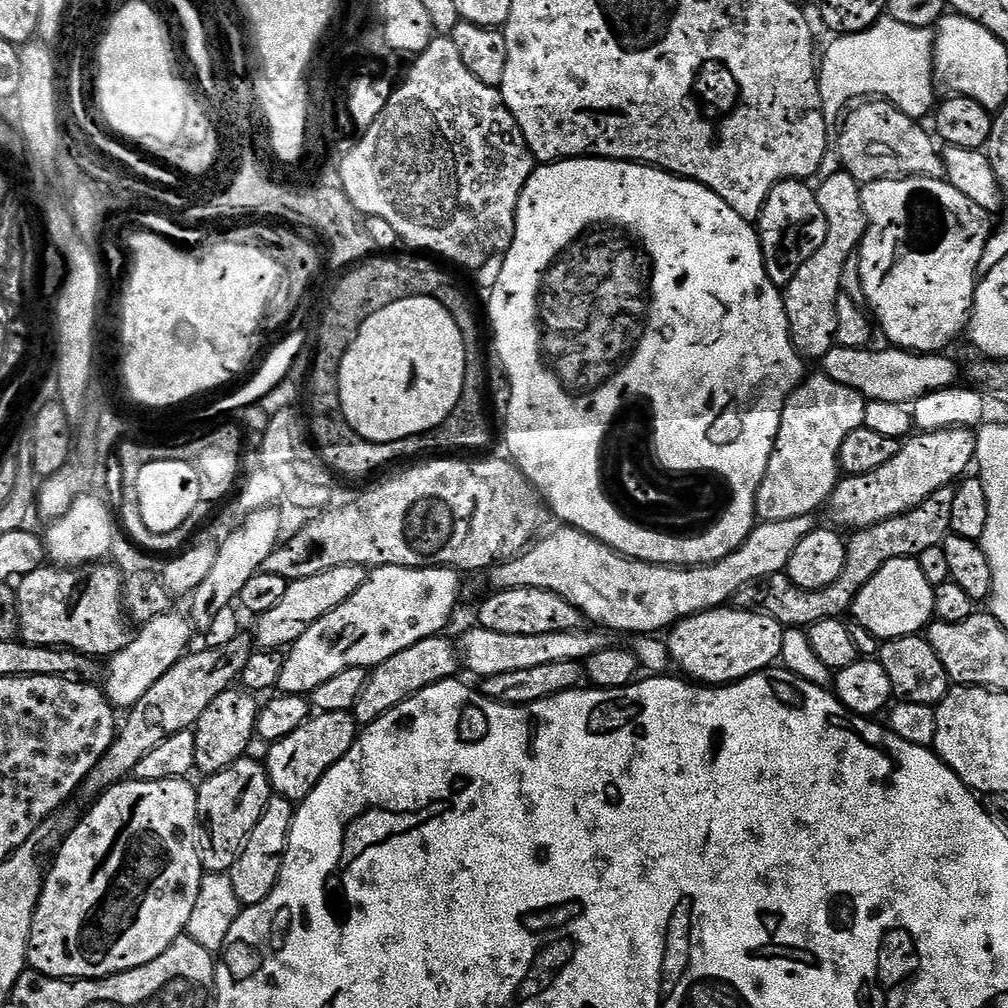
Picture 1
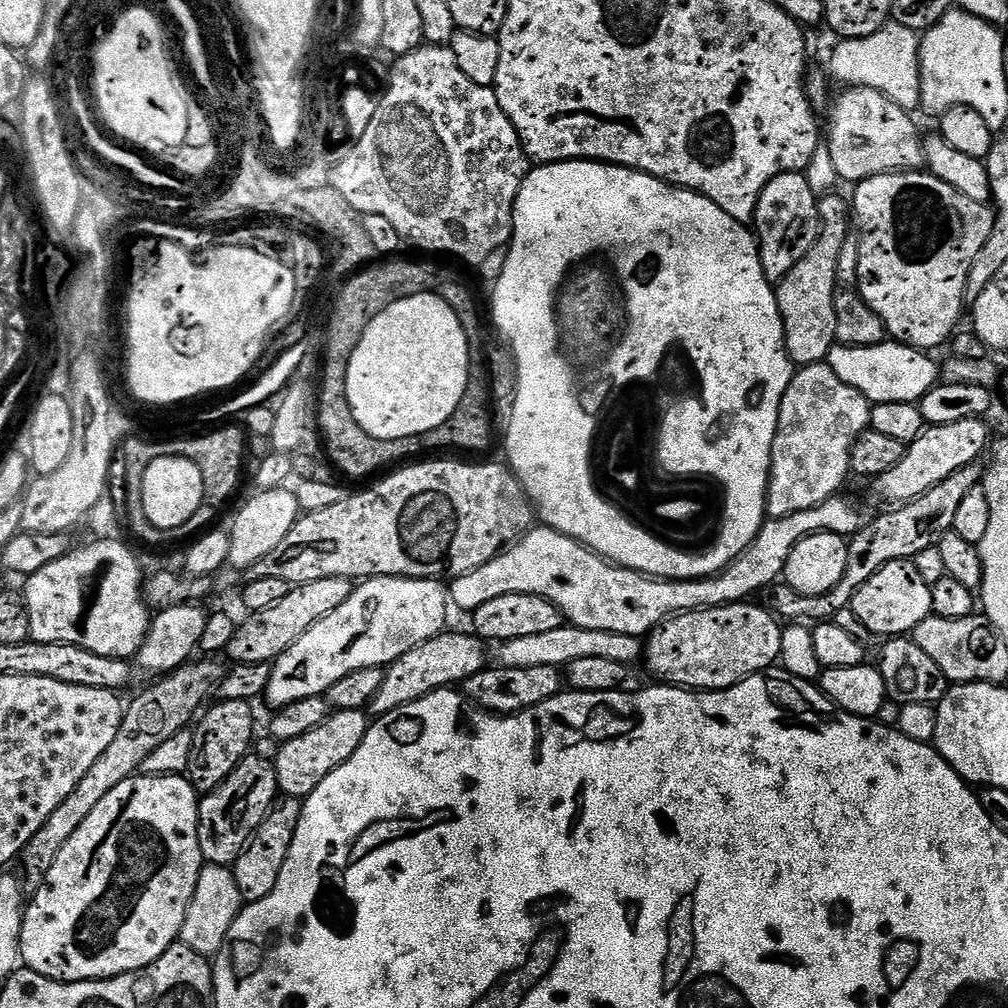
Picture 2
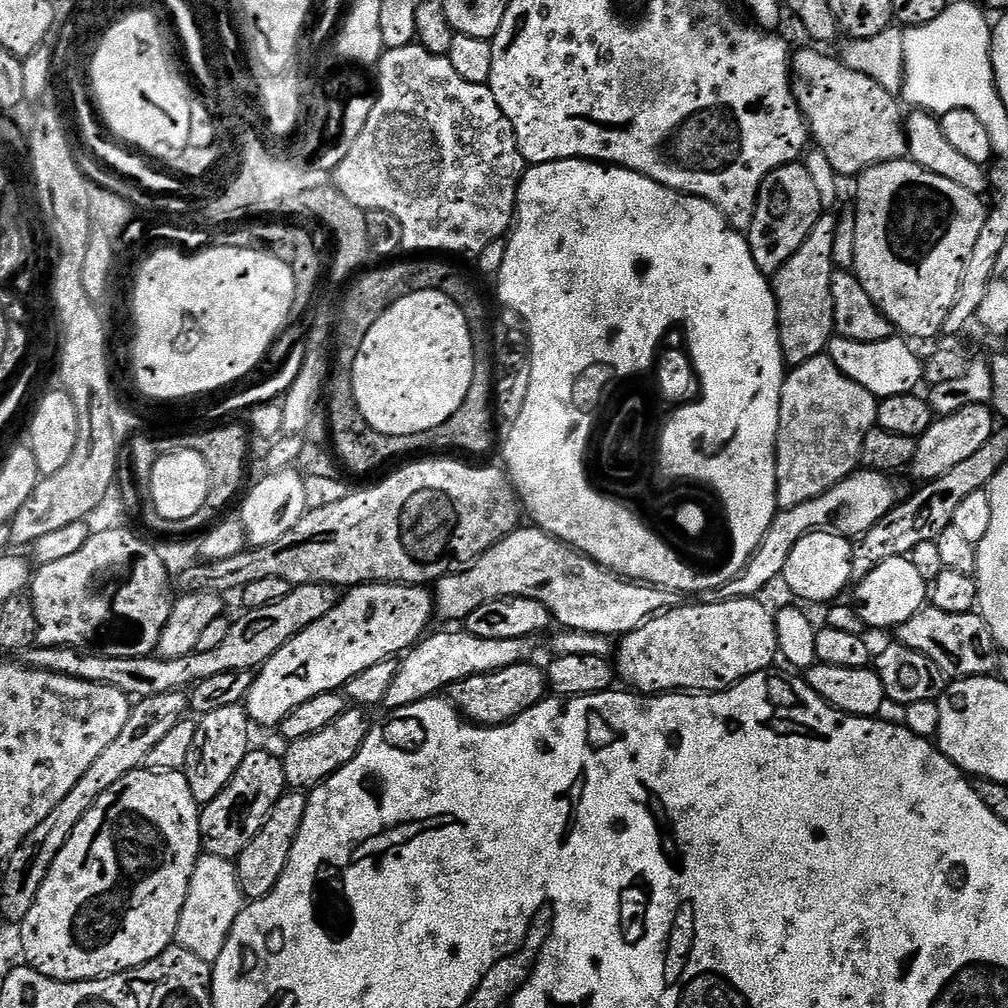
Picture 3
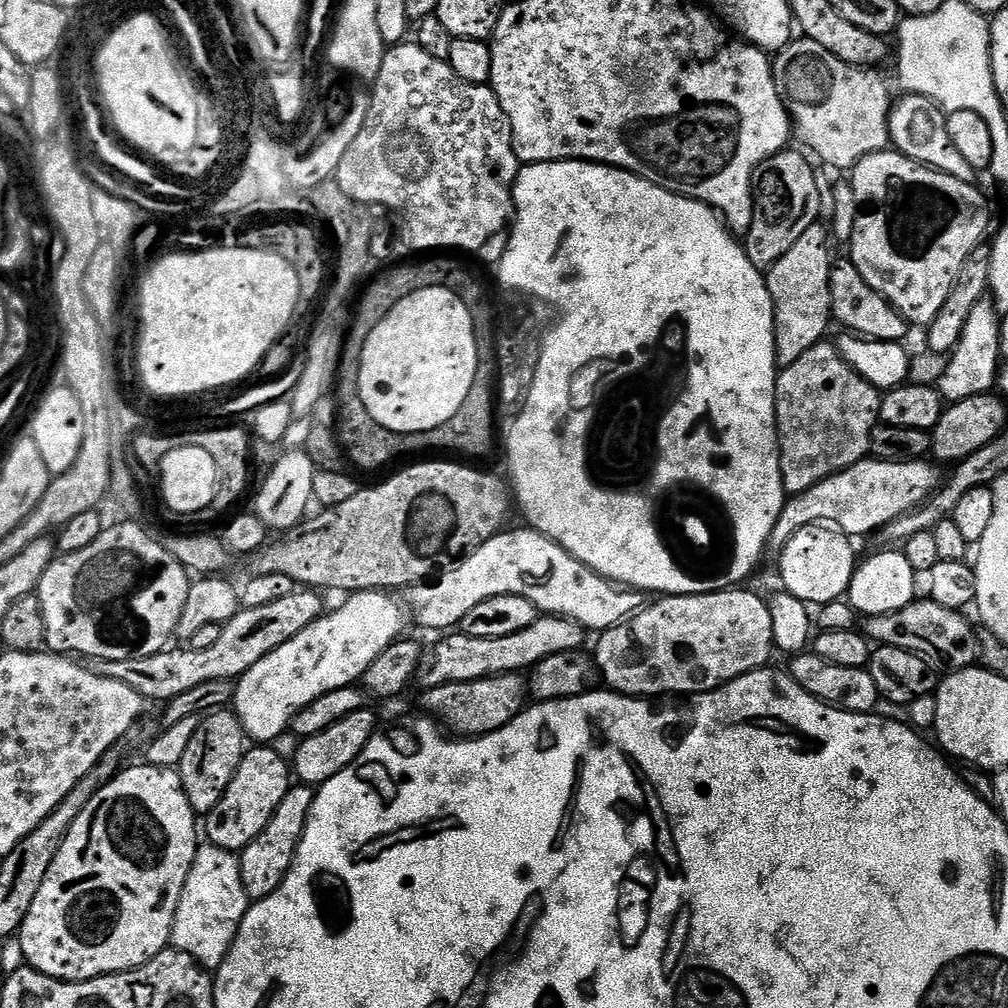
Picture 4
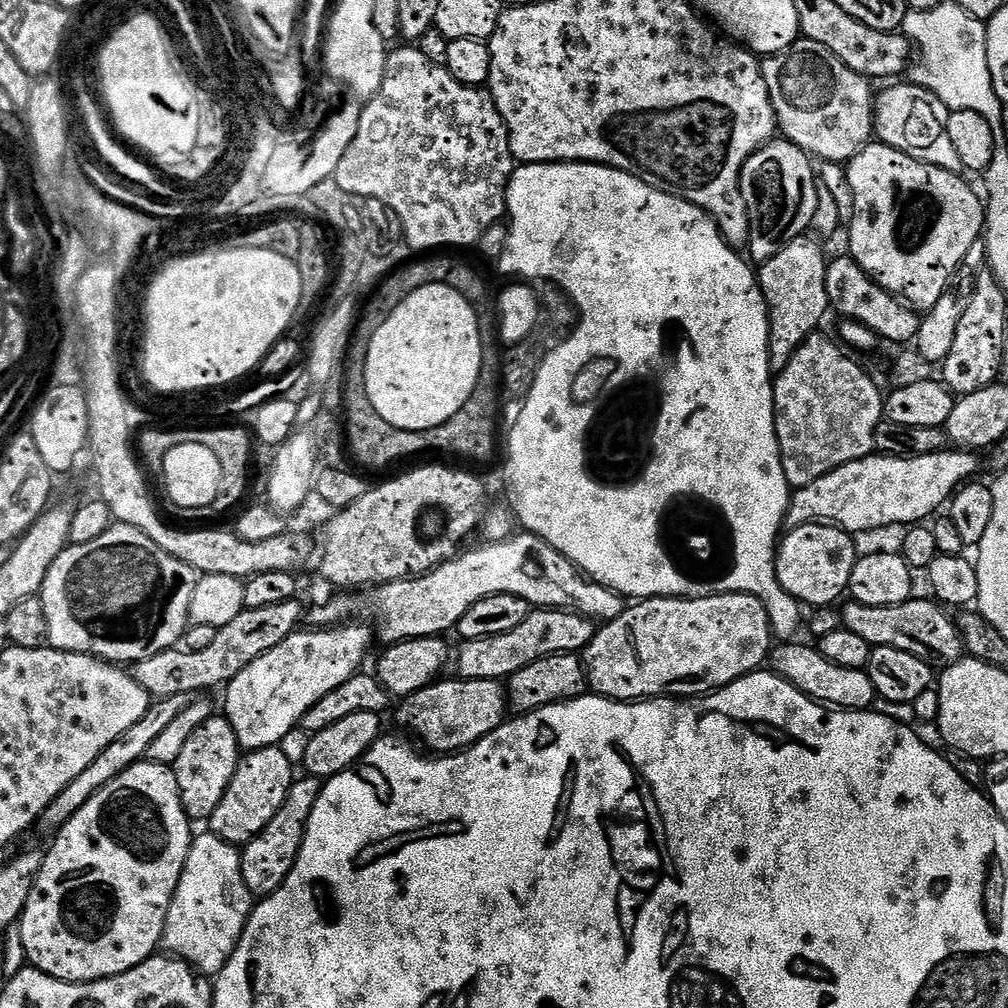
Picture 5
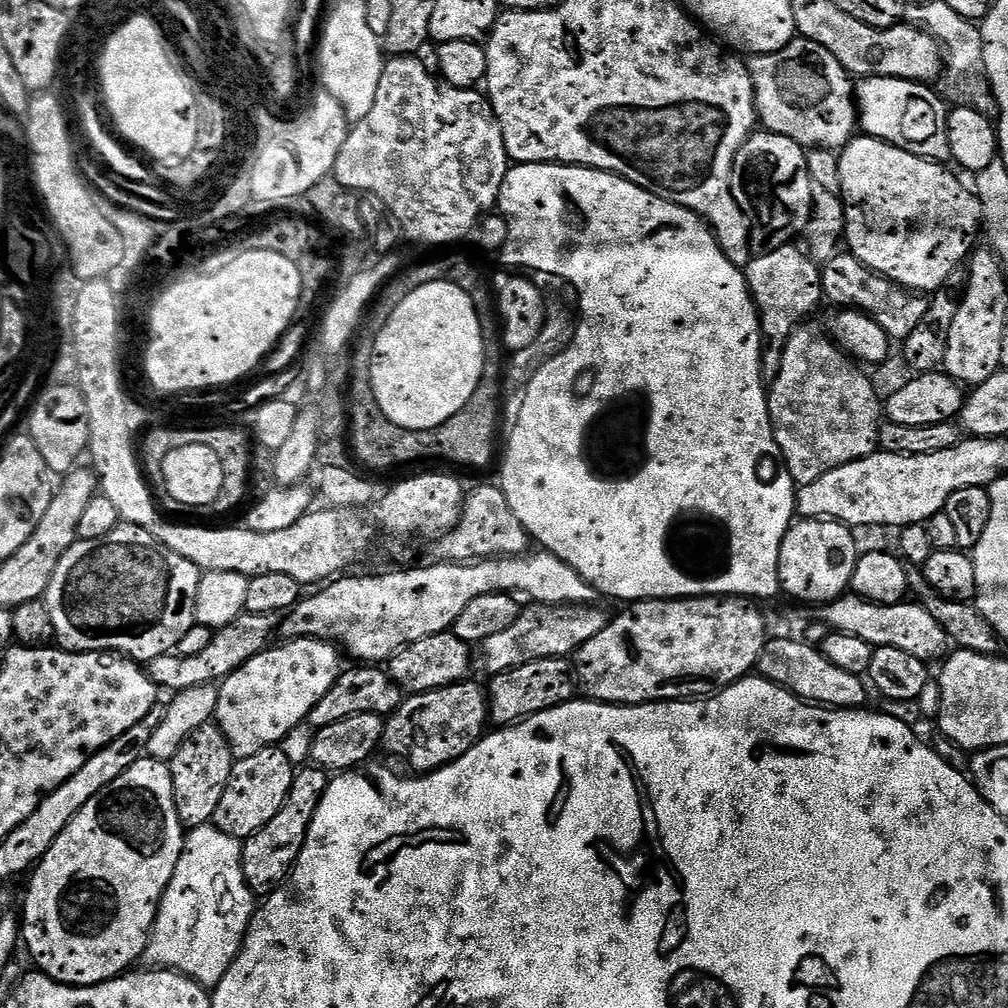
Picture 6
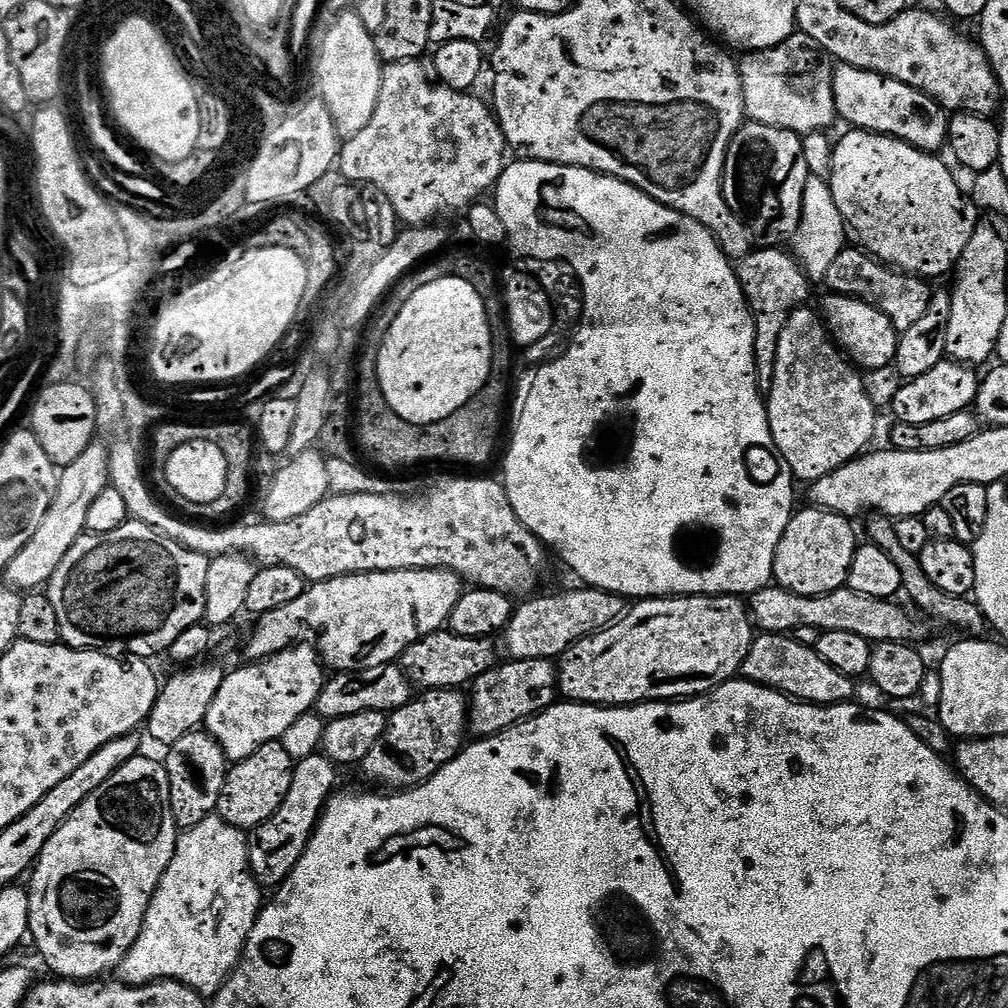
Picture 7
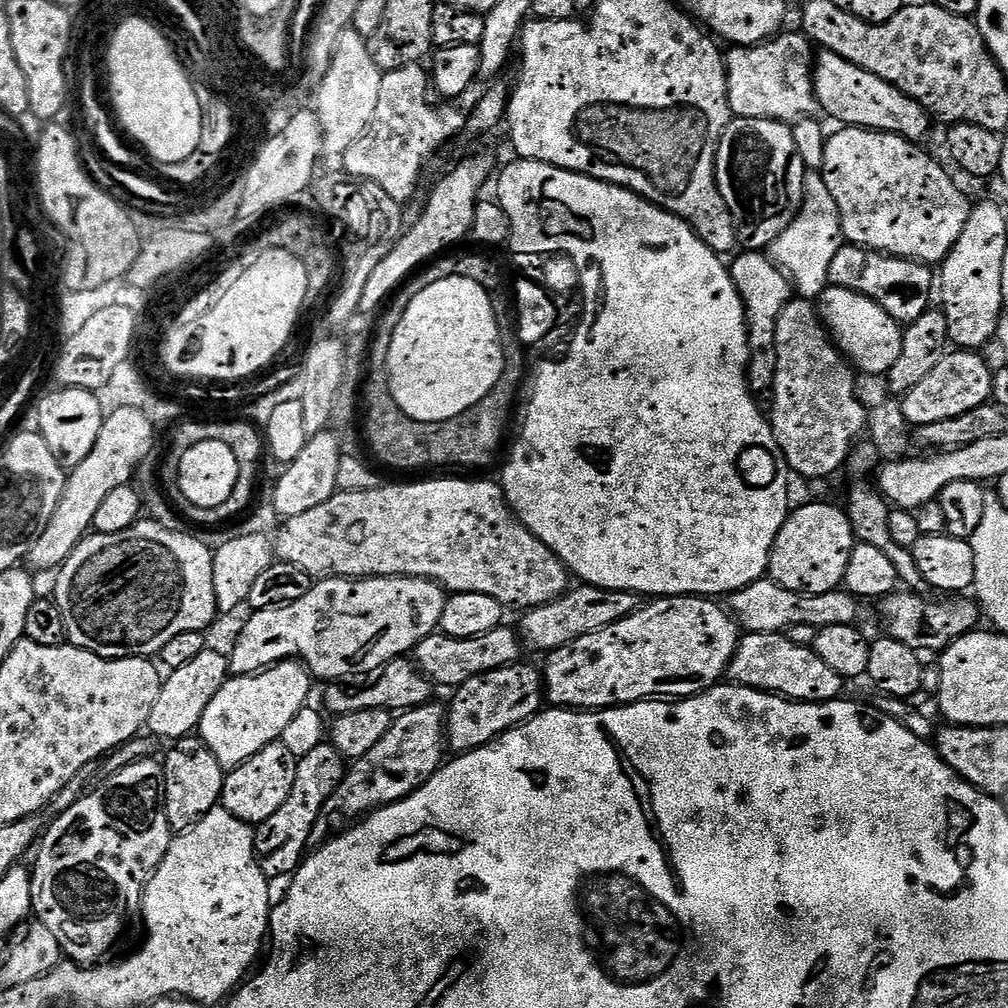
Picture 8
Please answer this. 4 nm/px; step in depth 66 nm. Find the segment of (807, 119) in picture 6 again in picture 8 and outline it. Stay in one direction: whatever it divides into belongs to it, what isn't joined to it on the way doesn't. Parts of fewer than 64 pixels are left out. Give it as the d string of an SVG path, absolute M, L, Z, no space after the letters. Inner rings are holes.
M785 34L777 35L775 38L762 43L750 44L747 46L732 46L727 49L724 57L724 69L726 70L726 86L728 87L728 110L733 117L741 116L742 118L754 118L755 120L779 120L781 122L795 122L801 118L808 118L813 115L812 111L817 111L816 90L812 87L812 77L810 75L810 60L807 60L804 55L807 54L810 44L803 35L784 36Z

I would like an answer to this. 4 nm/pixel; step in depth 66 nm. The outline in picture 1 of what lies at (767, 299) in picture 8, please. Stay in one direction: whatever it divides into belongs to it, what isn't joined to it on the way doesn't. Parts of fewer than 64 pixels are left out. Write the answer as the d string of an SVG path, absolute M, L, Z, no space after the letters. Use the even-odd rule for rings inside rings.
M835 171L828 172L822 188L816 190L818 206L822 206L822 214L826 214L828 223L826 242L822 242L822 246L814 250L814 255L808 259L806 266L798 270L794 282L790 282L782 292L792 344L801 357L816 362L823 361L824 357L837 347L838 298L842 294L842 270L848 257L859 249L860 239L864 237L866 227L861 184L846 171Z

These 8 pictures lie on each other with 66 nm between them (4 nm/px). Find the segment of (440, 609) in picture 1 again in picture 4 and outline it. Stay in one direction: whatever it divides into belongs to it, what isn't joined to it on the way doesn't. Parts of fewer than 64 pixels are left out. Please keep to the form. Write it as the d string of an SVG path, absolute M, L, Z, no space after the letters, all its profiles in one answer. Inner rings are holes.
M391 591L382 592L354 592L347 597L348 600L341 608L329 611L319 616L302 634L290 638L290 642L282 642L278 650L266 654L262 662L250 666L246 674L235 681L236 699L234 711L244 728L245 737L254 739L256 742L271 742L278 735L289 731L292 719L303 708L310 706L322 694L330 694L330 690L338 690L355 685L363 677L364 671L390 646L395 640L401 639L404 632L404 608L395 600Z

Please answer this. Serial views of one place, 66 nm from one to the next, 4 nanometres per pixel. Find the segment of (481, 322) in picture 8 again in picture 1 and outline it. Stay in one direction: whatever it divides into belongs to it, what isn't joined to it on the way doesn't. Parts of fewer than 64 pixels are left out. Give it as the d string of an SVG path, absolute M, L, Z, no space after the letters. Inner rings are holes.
M425 296L422 298L402 298L402 302L394 302L390 306L386 306L386 310L378 310L378 314L370 314L370 318L366 318L366 322L358 330L352 345L346 350L340 367L340 401L344 417L348 419L350 426L359 436L374 442L394 442L402 438L420 436L426 430L438 427L440 421L445 420L448 414L454 410L456 397L462 394L463 389L464 339L462 334L456 331L456 323L450 310L446 310L446 306L442 306L442 302Z

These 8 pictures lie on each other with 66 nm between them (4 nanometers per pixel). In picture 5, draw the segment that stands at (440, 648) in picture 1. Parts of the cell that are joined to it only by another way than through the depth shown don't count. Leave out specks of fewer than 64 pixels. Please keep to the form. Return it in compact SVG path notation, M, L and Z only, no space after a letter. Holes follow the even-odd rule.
M536 608L529 611L526 622L521 622L515 630L506 630L506 634L494 634L490 638L478 638L477 640L463 641L459 646L460 657L455 657L454 668L458 671L461 680L499 680L507 681L518 670L530 666L530 662L541 660L547 656L561 656L567 652L583 653L589 642L596 636L598 631L597 621L589 616L581 616L579 612L573 612L566 608Z

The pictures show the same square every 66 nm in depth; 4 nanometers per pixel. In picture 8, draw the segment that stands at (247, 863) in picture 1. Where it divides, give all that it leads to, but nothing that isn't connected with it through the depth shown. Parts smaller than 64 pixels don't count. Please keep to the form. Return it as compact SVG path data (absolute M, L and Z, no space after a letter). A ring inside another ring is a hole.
M323 742L314 747L304 757L296 761L294 786L290 790L290 798L266 818L266 822L255 825L256 864L265 876L291 877L302 863L305 855L304 847L312 840L312 827L318 822L318 814L322 806L334 794L334 790L344 780L346 761L337 748L331 743ZM304 852L304 853L303 853ZM301 855L301 856L300 856Z

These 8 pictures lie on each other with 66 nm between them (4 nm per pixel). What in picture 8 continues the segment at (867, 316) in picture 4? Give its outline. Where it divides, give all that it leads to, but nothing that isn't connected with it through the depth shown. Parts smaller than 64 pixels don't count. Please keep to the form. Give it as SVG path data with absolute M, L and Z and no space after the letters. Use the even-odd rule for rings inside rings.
M847 242L831 259L828 283L833 288L845 288L869 296L902 326L922 318L922 314L929 311L931 304L928 303L934 300L934 272L929 265Z

